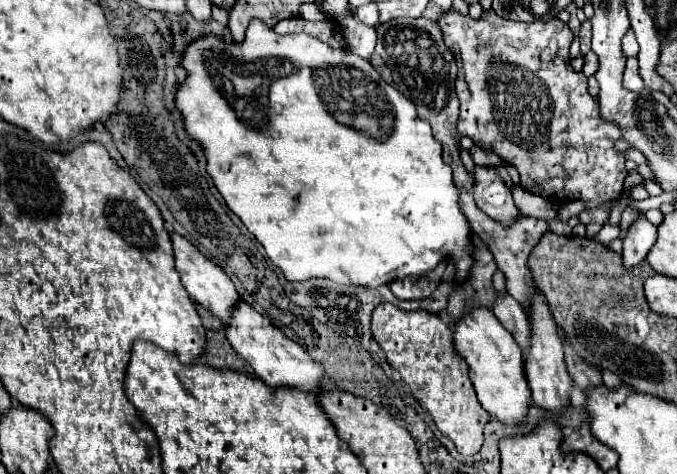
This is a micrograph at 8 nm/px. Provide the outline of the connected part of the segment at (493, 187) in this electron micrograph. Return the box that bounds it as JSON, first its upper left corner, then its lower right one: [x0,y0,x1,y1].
[474,167,522,225]

